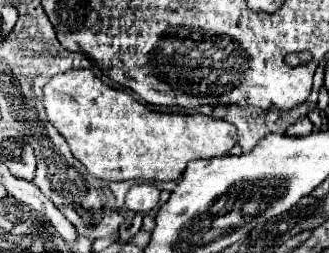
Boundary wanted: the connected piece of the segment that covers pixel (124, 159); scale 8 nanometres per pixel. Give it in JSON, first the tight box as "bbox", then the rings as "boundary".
{"bbox":[43,69,237,181],"boundary":[[[89,69],[55,75],[43,89],[49,121],[67,139],[71,153],[103,181],[177,181],[193,159],[227,155],[237,143],[237,127],[207,115],[161,113],[137,103],[129,93],[105,85]]]}

